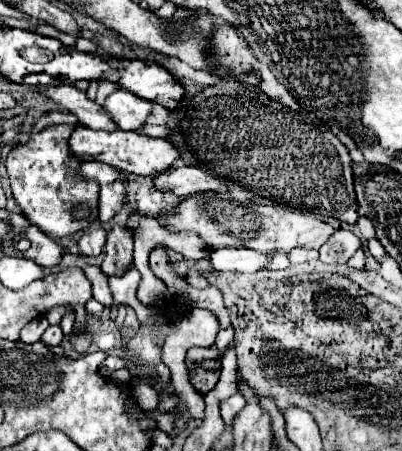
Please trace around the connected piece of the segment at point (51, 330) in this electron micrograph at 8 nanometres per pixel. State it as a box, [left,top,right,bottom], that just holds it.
[41,326,63,346]

